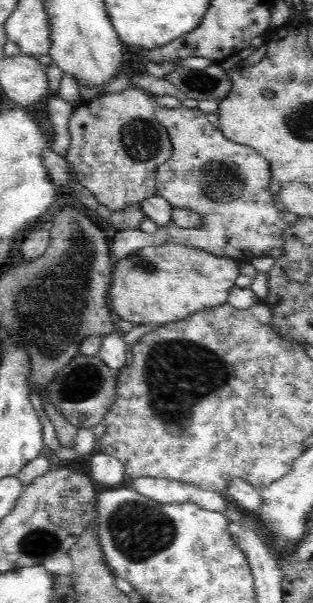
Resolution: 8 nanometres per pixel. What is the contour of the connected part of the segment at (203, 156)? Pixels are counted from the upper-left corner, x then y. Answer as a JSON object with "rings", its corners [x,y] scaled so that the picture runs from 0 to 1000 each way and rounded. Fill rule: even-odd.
{"rings":[[[492,169],[492,182],[505,202],[534,216],[550,242],[550,262],[508,275],[498,289],[502,322],[524,327],[537,337],[569,345],[601,345],[642,355],[655,375],[626,380],[594,380],[550,371],[543,376],[505,378],[492,386],[466,386],[450,380],[371,385],[355,396],[351,425],[361,434],[409,428],[422,418],[486,408],[553,401],[642,411],[690,425],[725,425],[757,436],[799,436],[815,425],[856,425],[869,411],[907,408],[901,391],[923,378],[920,368],[901,360],[898,350],[882,343],[882,328],[863,317],[869,285],[863,270],[799,240],[760,239],[728,232],[716,221],[696,214],[693,206],[677,206],[636,179],[575,177],[537,179]]]}

